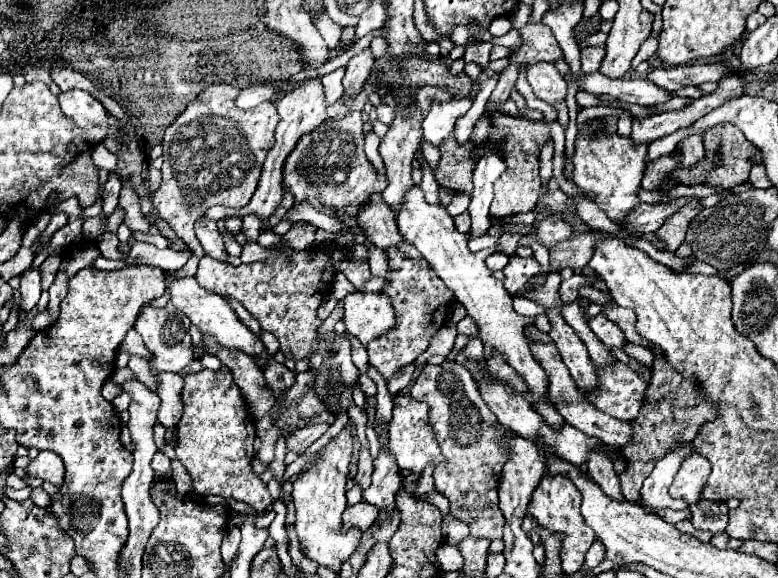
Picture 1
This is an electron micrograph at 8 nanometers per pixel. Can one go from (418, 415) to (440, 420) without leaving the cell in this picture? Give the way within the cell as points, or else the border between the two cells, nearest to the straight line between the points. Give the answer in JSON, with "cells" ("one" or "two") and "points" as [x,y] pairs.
{"cells":"two","points":[[409,395],[416,401],[429,405],[429,426],[431,426],[437,444],[440,446],[441,452],[445,457],[445,462],[436,467],[433,474]]}

